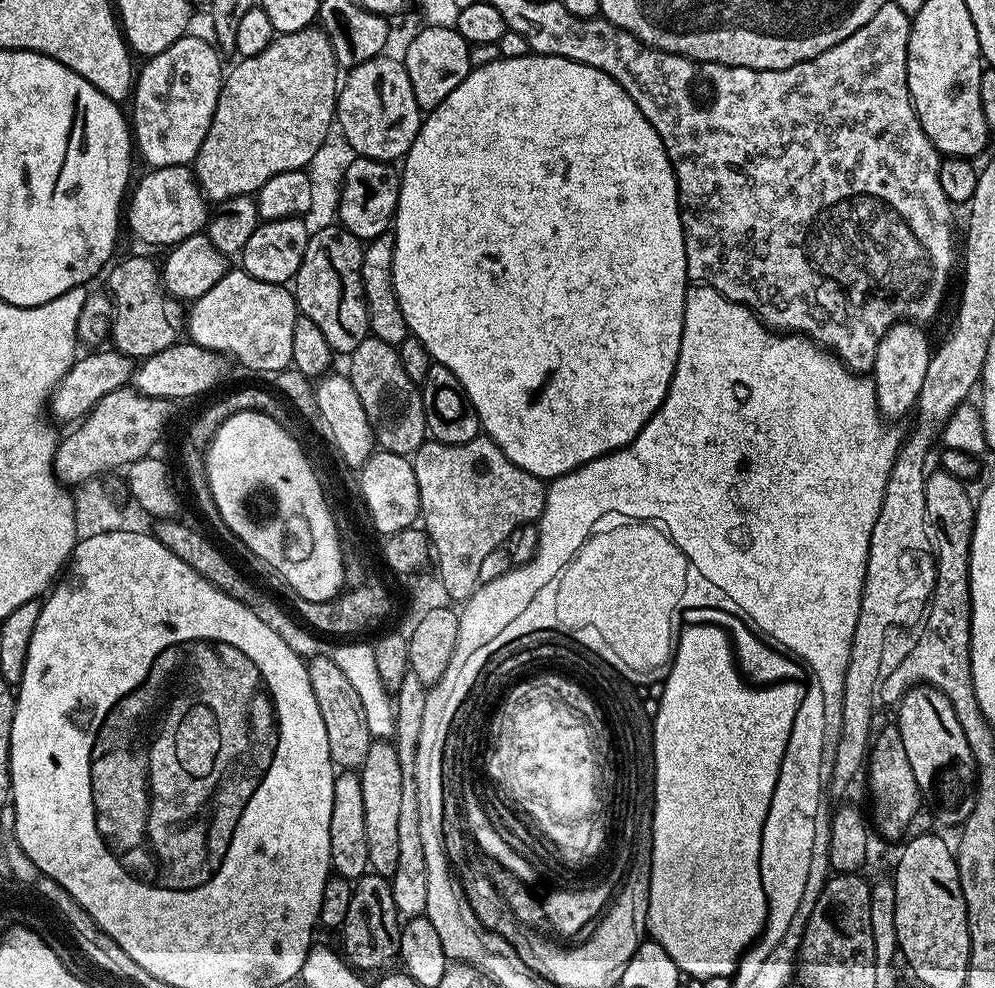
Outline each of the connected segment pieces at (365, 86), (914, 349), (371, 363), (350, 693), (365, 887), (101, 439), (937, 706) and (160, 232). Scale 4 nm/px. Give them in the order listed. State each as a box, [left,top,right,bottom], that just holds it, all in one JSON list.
[[335,54,422,162],[870,321,933,422],[346,334,428,456],[307,655,372,770],[340,872,402,972],[52,386,164,488],[895,684,977,826],[126,164,210,246]]

